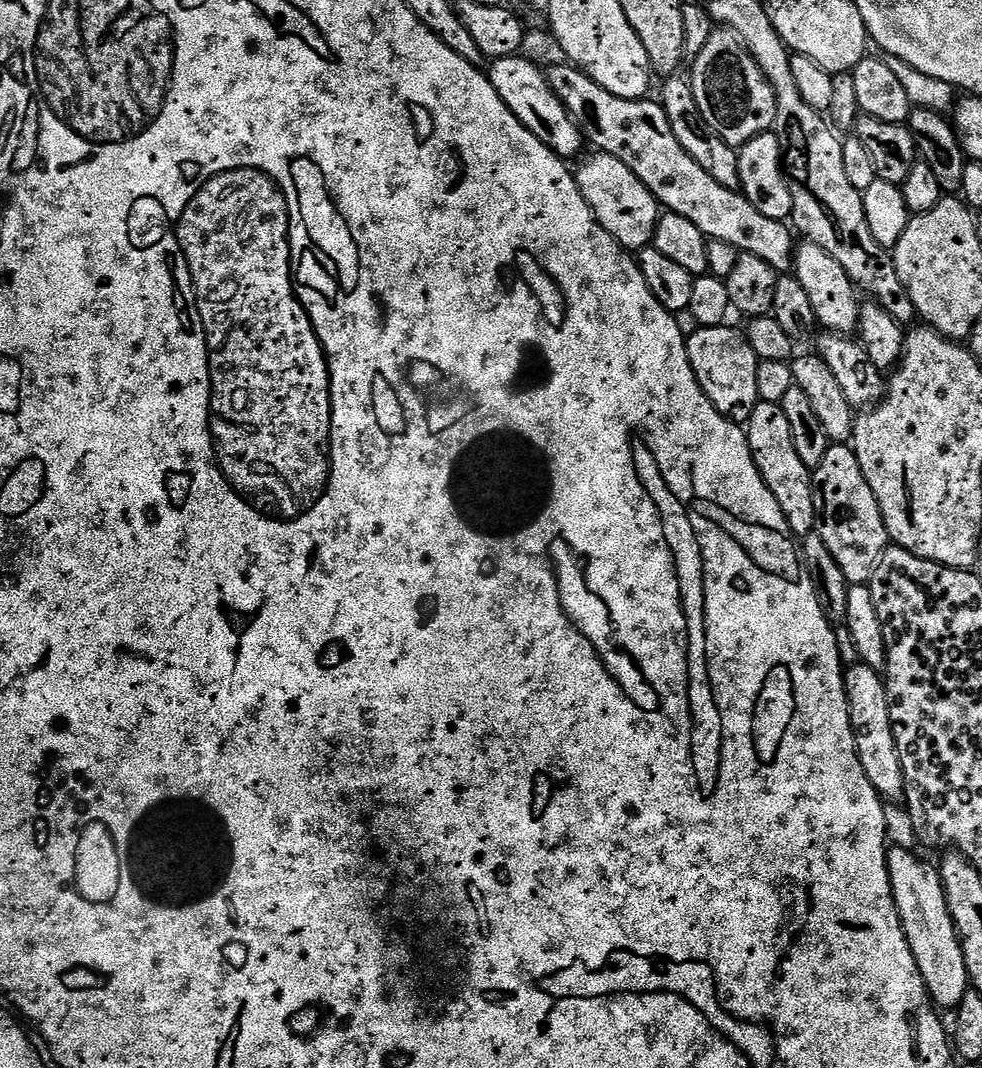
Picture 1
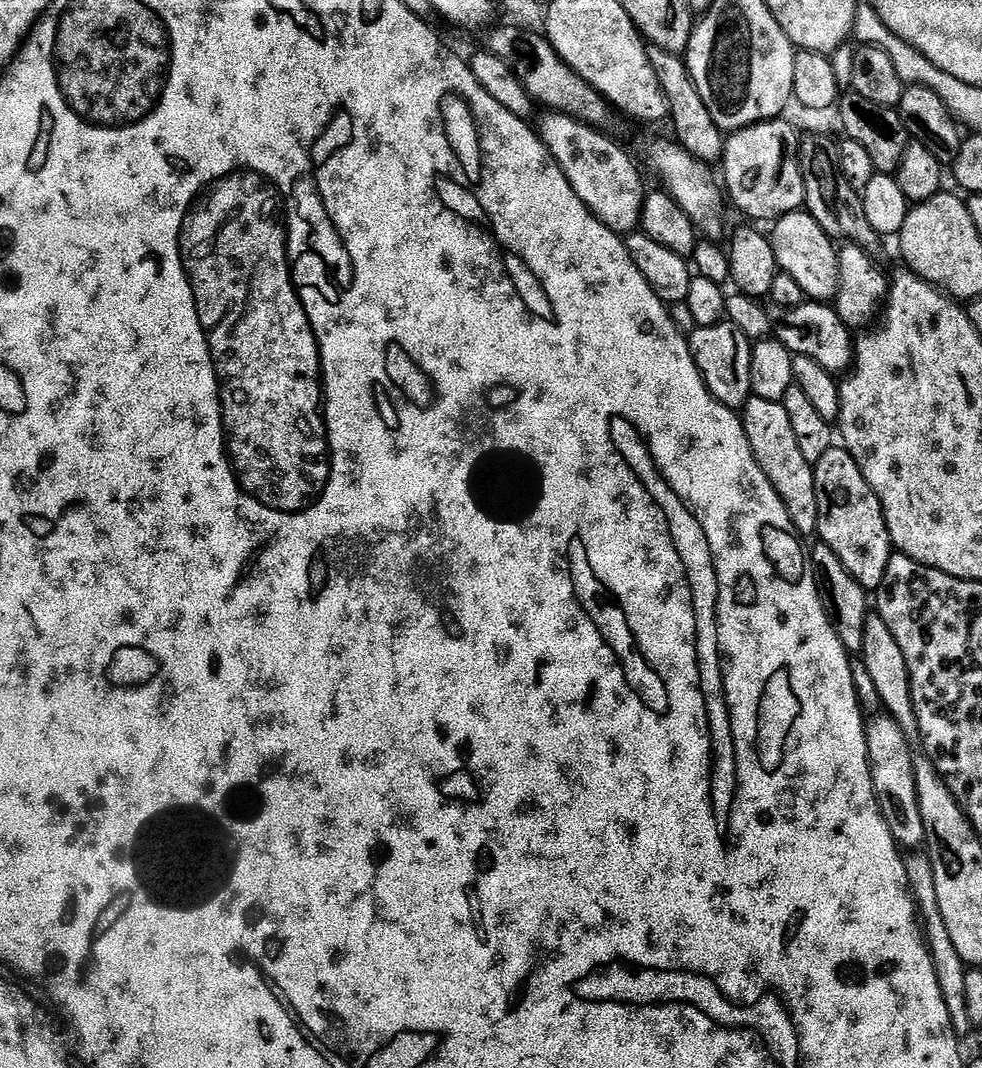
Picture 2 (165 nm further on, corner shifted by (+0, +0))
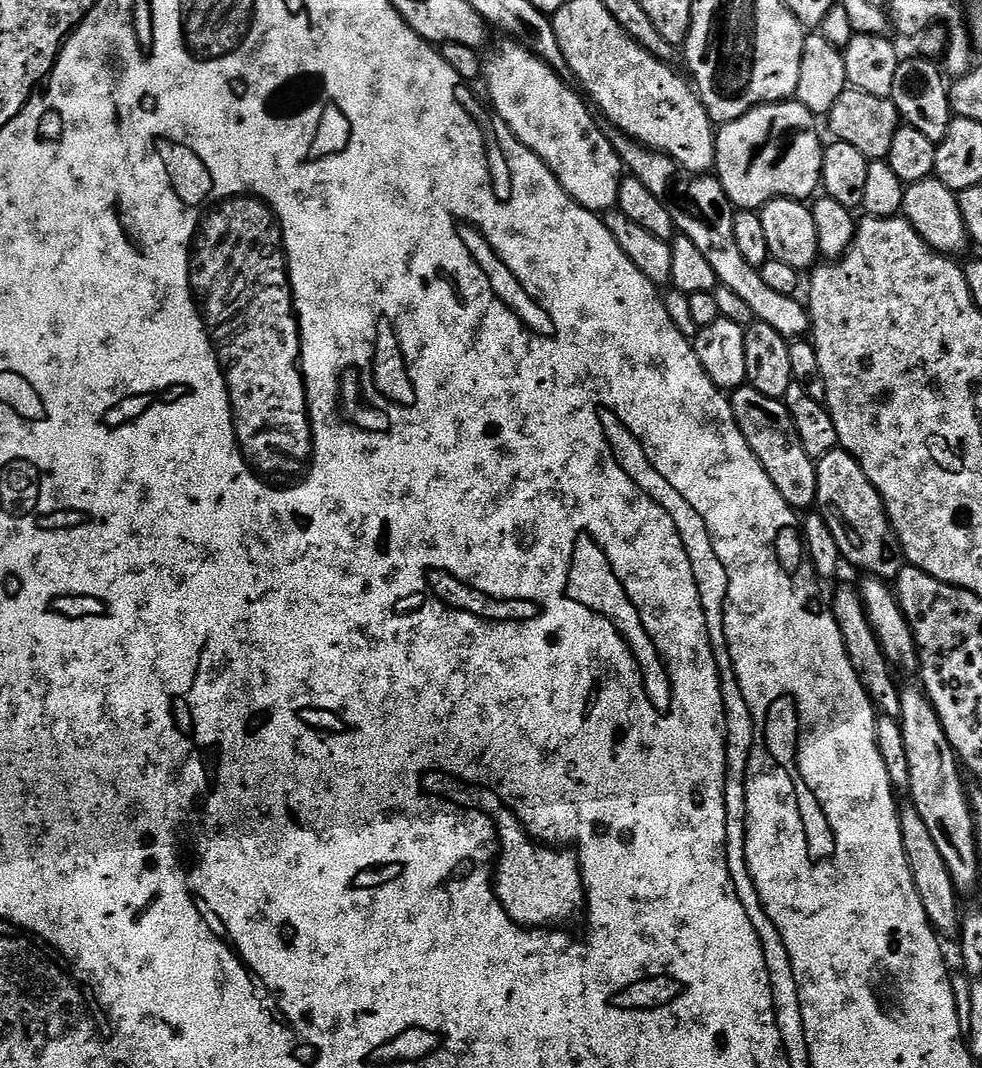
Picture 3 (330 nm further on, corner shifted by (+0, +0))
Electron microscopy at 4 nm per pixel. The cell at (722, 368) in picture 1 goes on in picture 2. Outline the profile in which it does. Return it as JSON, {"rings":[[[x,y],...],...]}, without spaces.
{"rings":[[[721,322],[705,328],[693,327],[688,336],[688,345],[694,362],[718,402],[733,410],[743,409],[745,402],[753,395],[751,386],[751,354],[753,341],[738,330],[738,326]]]}

